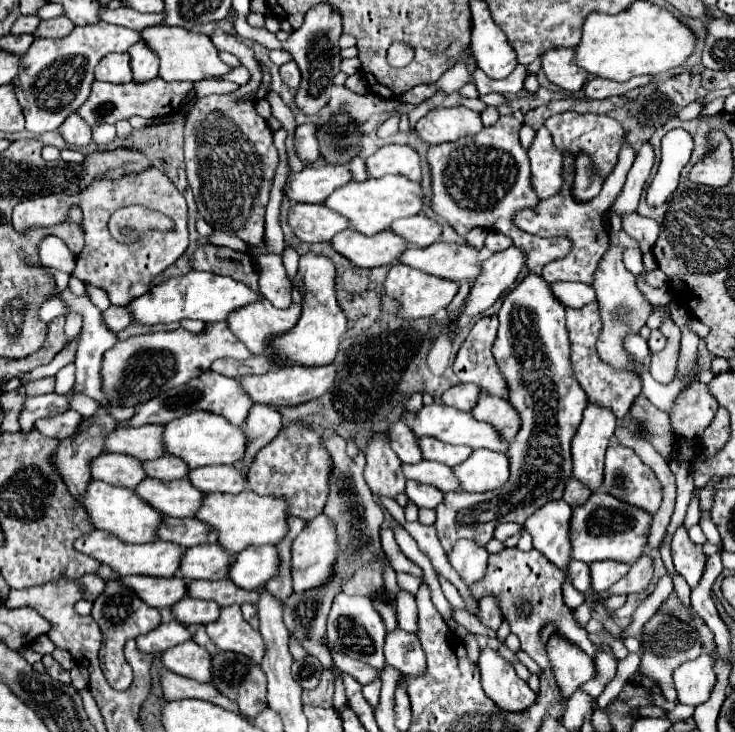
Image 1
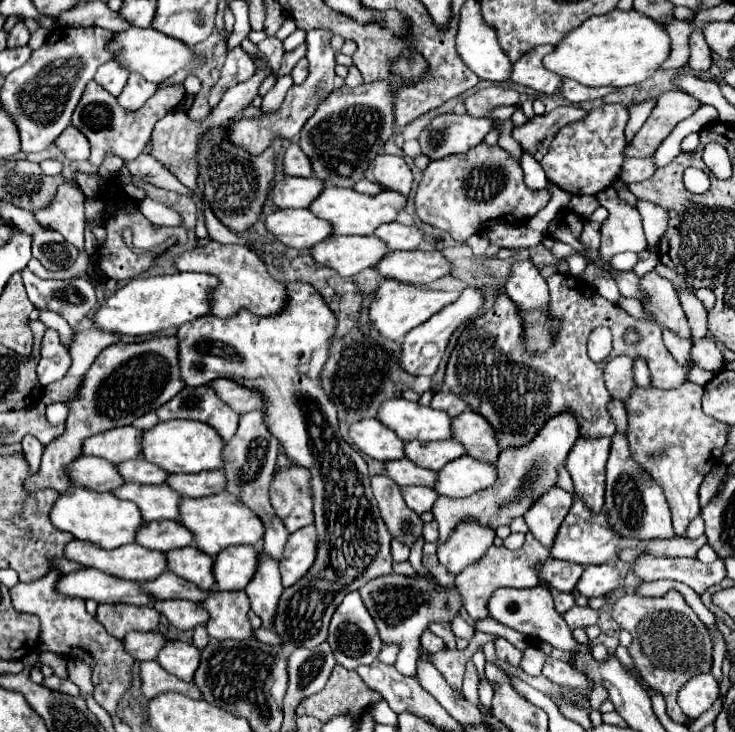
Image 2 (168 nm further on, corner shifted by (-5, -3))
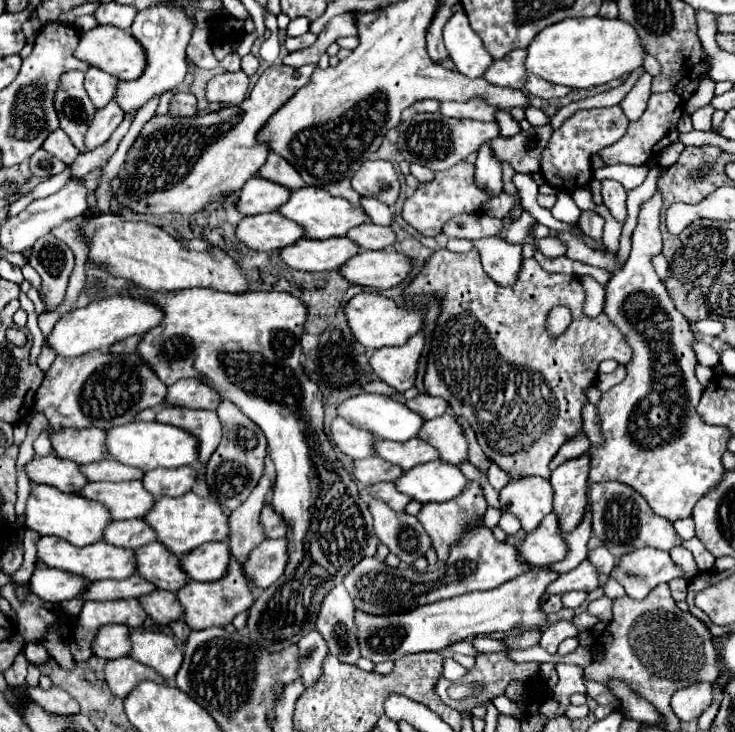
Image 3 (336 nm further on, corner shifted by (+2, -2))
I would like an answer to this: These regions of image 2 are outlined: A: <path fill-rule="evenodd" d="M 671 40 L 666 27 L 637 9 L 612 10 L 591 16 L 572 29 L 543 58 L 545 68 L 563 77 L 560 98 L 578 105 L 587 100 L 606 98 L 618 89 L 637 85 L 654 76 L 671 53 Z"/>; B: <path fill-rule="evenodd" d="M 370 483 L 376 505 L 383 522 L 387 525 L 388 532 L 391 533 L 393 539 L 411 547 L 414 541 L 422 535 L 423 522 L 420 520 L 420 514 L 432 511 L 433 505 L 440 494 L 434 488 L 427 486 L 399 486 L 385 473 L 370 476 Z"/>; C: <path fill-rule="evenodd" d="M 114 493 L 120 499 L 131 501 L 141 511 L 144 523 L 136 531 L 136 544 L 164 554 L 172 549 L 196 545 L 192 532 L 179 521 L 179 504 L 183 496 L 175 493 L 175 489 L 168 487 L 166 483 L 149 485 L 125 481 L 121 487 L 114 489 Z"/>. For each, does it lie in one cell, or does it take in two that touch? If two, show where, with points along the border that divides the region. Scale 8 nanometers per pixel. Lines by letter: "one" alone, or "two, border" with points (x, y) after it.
A: two, border (564, 79), (570, 78), (587, 86), (616, 86), (618, 88)
B: two, border (402, 487), (401, 494), (404, 502), (419, 515)
C: two, border (178, 520), (164, 518), (144, 523)

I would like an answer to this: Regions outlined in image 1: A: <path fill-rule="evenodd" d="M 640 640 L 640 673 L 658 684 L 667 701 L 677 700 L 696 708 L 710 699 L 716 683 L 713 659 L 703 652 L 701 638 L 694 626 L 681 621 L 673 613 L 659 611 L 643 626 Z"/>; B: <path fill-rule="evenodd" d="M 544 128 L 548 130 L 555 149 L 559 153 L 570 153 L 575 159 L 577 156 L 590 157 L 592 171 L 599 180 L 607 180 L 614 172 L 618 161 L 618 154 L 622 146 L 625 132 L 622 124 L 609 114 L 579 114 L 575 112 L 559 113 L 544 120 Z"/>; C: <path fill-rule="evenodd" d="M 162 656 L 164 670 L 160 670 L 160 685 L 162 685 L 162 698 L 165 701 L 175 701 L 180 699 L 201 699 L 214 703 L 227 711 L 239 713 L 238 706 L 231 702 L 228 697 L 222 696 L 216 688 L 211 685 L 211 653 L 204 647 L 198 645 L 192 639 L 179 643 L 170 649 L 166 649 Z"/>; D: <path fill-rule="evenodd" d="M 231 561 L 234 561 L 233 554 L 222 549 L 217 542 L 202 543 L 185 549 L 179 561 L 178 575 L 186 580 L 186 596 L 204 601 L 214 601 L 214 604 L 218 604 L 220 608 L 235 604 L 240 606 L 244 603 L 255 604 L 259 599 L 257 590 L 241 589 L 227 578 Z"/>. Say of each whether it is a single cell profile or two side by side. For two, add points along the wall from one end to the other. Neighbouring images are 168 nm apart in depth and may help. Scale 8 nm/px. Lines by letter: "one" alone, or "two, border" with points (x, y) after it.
A: two, border (703, 653), (696, 658), (682, 662), (672, 672), (672, 683), (677, 699)
B: one
C: two, border (164, 668), (187, 678), (210, 683)
D: two, border (226, 578), (206, 579), (186, 580)

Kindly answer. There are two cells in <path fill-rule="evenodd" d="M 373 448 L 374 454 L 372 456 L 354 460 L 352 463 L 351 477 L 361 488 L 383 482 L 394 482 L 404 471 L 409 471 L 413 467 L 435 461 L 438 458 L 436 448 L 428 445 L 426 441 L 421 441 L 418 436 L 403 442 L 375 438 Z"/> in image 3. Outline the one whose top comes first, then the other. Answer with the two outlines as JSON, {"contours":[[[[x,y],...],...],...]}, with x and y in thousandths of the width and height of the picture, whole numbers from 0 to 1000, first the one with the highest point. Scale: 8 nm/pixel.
{"contours":[[[[569,596],[555,600],[555,602],[540,604],[510,598],[507,605],[509,620],[517,623],[517,626],[544,638],[546,643],[556,643],[562,638],[567,638],[571,634],[584,633],[584,630],[592,630],[596,626],[596,616],[588,608],[582,608],[580,602],[573,602]]],[[[507,620],[480,631],[478,652],[491,667],[521,658],[536,658],[548,646],[544,638]]]]}

